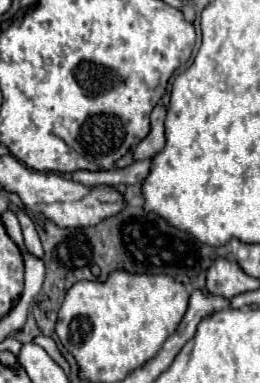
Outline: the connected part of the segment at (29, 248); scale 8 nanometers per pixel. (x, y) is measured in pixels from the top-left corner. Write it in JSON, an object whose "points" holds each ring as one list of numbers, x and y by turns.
{"points":[[19,210,19,212,17,212,17,218,19,218,19,222,21,222,23,236,25,236,25,242,23,242,23,248,21,248,21,250,23,250,25,254,31,254,31,256,43,260,43,246,41,246,41,240,39,240,39,236,37,236,37,230,35,230,31,218,25,214,25,210]]}

